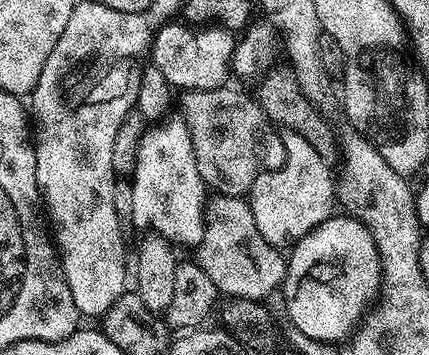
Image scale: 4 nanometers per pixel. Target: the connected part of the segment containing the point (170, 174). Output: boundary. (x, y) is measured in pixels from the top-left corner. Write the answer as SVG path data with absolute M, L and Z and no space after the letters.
M162 119L154 126L146 127L141 135L137 161L133 163L131 181L134 194L132 195L132 209L134 210L131 221L132 227L150 228L149 232L156 234L174 246L191 244L197 246L201 243L205 234L207 223L207 200L205 193L207 187L203 178L200 177L199 168L196 165L195 150L192 146L192 138L184 119Z

